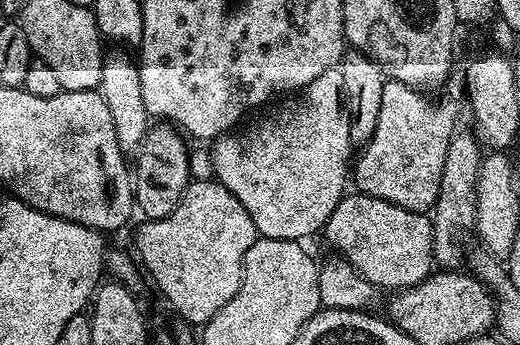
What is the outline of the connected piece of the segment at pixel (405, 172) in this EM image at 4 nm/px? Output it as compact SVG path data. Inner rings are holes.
M386 81L385 87L383 88L383 101L381 107L379 107L379 124L375 124L375 136L371 136L371 140L360 147L361 155L359 155L358 158L356 155L355 165L351 170L352 181L354 183L357 181L356 189L360 191L360 193L366 194L367 196L375 196L379 200L387 200L387 204L395 204L399 208L407 208L416 214L424 214L432 211L434 204L437 203L437 197L439 196L439 180L443 180L443 160L447 160L447 144L454 136L455 125L453 126L452 112L444 110L441 106L436 106L429 98L432 97L430 97L428 93L411 88L402 82Z

